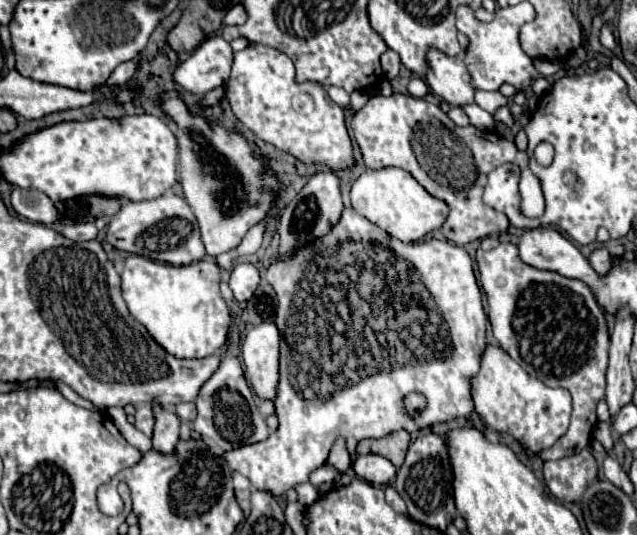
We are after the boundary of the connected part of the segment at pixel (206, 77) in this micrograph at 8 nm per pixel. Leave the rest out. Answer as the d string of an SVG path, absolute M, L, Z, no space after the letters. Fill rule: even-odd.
M220 35L208 37L172 73L174 83L192 95L204 95L226 83L232 67L232 47Z

